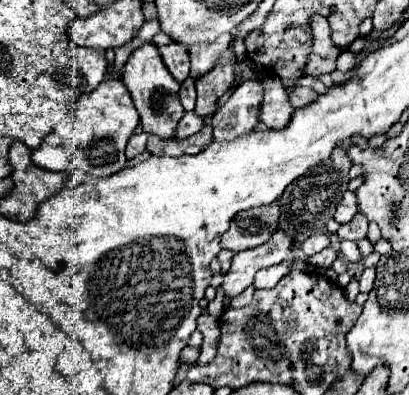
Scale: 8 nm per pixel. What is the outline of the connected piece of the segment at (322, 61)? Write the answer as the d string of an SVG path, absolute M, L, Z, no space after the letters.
M316 16L316 20L312 20L310 26L314 36L314 46L312 46L312 56L308 56L306 74L310 76L330 74L336 70L336 58L348 48L340 48L330 40L328 22L324 22L322 16Z

